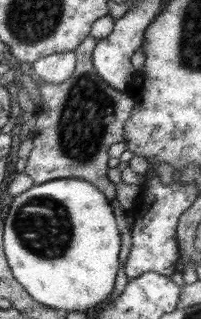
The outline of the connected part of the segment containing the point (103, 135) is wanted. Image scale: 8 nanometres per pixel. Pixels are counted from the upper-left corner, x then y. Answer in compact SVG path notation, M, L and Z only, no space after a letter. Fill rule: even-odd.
M87 36L76 48L75 68L62 83L36 83L40 102L35 104L35 124L30 137L32 149L24 173L34 185L67 176L91 182L110 202L116 189L107 179L107 148L123 140L123 122L129 118L133 99L124 91L111 88L93 68L91 56L97 40Z

